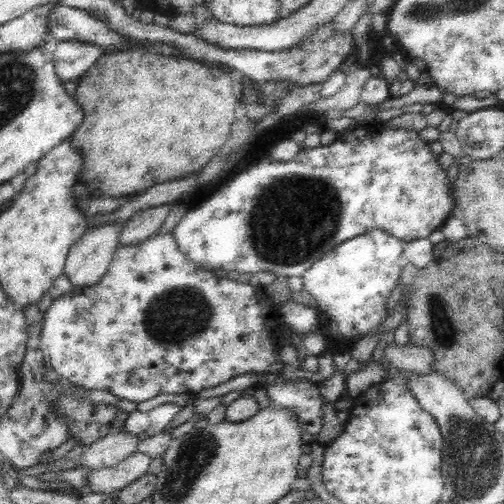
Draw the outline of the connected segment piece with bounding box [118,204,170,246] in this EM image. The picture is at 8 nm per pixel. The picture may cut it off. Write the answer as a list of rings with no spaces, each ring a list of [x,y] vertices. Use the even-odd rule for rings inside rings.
[[[163,204],[134,213],[123,225],[118,244],[126,246],[144,242],[146,238],[161,230],[168,212],[170,205]]]

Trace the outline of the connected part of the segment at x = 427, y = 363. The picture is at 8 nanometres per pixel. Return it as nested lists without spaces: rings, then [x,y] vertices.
[[[410,342],[407,345],[388,344],[382,352],[392,367],[417,374],[436,373],[436,359],[429,348]]]

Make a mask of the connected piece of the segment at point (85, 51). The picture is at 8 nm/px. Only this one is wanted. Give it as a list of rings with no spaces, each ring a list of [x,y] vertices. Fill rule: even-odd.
[[[78,40],[54,43],[53,50],[56,75],[62,83],[80,79],[102,55],[108,53],[98,45]]]

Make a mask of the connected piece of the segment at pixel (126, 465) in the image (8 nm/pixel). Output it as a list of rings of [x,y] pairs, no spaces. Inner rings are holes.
[[[136,450],[126,460],[110,468],[92,469],[87,475],[90,492],[94,494],[106,494],[110,497],[111,492],[126,488],[130,482],[138,480],[148,472],[150,458],[147,454]]]

